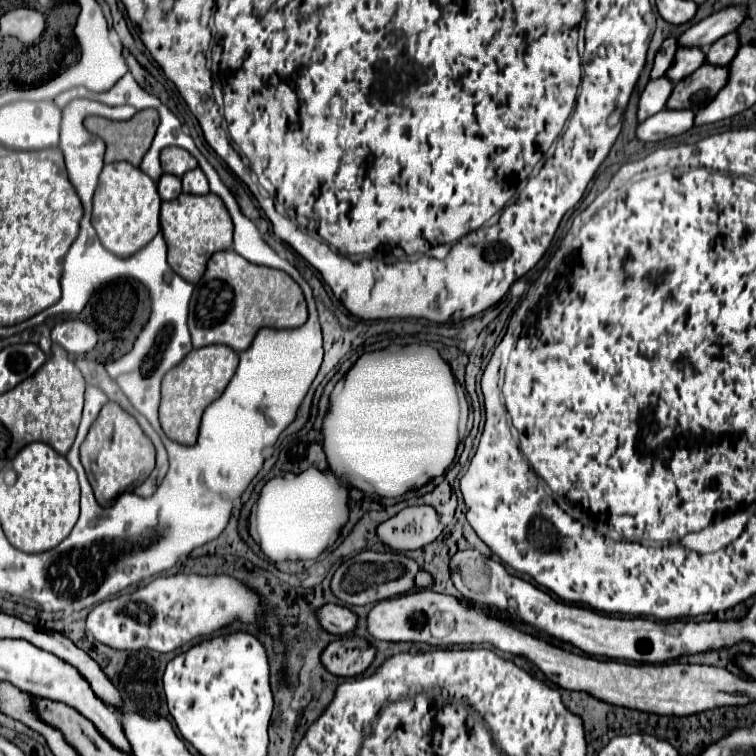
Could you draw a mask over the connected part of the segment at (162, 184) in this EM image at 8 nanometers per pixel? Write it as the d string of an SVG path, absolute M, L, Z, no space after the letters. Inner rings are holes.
M162 174L158 180L158 192L162 200L174 200L182 192L180 178L176 178L174 174Z

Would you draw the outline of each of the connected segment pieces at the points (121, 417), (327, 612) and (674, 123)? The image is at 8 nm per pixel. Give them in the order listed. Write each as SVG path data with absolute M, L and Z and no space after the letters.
M106 402L80 446L80 460L98 504L112 506L122 492L134 486L134 482L144 480L154 470L154 446L134 416L130 416L120 404Z
M324 604L316 610L316 618L324 630L338 636L348 636L356 628L356 614L338 604Z
M662 110L648 120L644 120L636 136L640 142L660 142L670 136L684 134L686 130L692 128L694 122L694 112L692 110Z

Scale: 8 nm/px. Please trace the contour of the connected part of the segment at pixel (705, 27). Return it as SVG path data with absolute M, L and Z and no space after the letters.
M726 8L720 10L700 22L696 22L694 26L690 26L680 38L678 38L678 46L698 46L698 48L708 48L710 44L714 44L718 38L722 38L724 34L730 34L736 30L736 26L744 20L744 8Z

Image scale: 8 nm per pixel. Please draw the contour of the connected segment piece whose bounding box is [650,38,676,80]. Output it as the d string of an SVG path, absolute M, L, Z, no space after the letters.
M668 38L668 40L664 40L664 44L660 46L660 50L658 50L658 54L656 54L654 68L652 68L652 72L650 72L650 78L652 78L652 80L664 76L664 72L666 72L668 66L672 64L674 52L676 52L676 38Z

